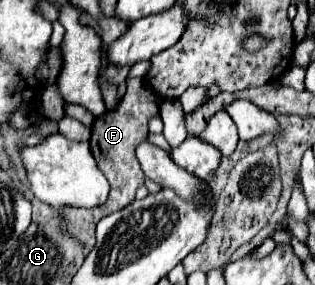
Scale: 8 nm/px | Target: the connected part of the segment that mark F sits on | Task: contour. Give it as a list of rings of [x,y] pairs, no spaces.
[[[129,78],[127,80],[127,94],[123,96],[123,100],[119,102],[119,106],[111,112],[105,112],[103,116],[95,118],[93,124],[93,134],[91,134],[91,148],[95,148],[95,156],[97,156],[97,166],[99,170],[107,176],[109,184],[111,184],[111,192],[109,198],[103,206],[95,208],[95,210],[83,210],[83,208],[71,208],[65,212],[65,222],[69,226],[69,232],[79,234],[79,242],[87,242],[89,248],[95,246],[95,228],[97,222],[105,216],[109,216],[111,212],[117,212],[121,208],[125,208],[131,200],[135,200],[135,190],[143,184],[145,176],[143,170],[135,158],[135,146],[143,140],[147,140],[147,124],[153,116],[159,114],[159,108],[155,104],[155,94],[153,90],[147,86],[147,80],[143,78]]]

